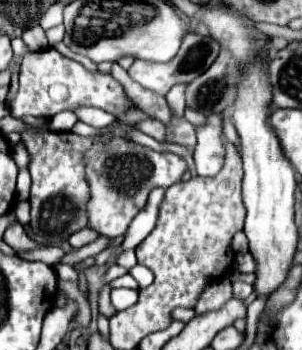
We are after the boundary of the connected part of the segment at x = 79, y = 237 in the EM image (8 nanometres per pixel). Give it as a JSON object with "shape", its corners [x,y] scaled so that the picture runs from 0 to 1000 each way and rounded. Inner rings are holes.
{"shape":[[[288,646],[288,651],[262,657],[262,663],[248,663],[248,669],[228,680],[228,697],[235,697],[242,709],[268,709],[268,703],[281,703],[281,697],[308,691],[321,674],[328,674],[328,669]]]}

